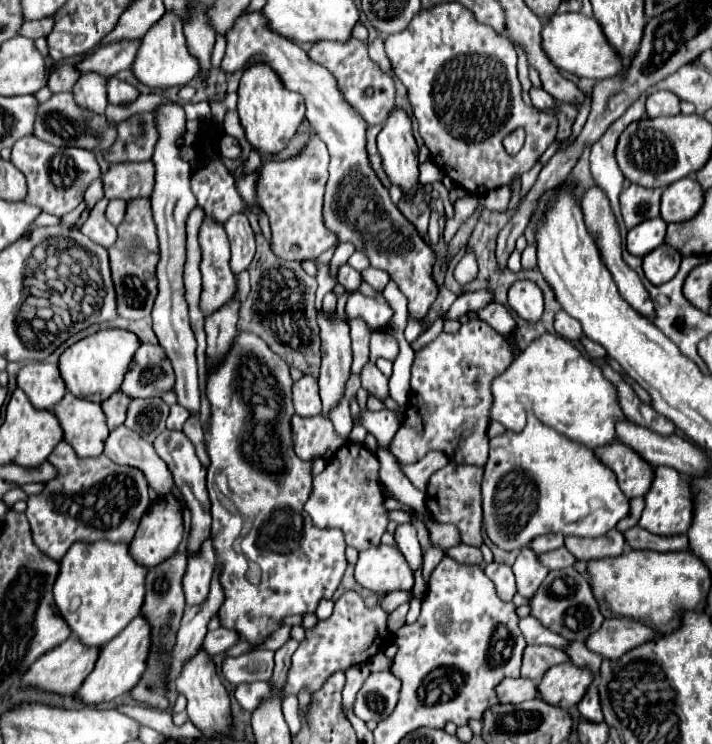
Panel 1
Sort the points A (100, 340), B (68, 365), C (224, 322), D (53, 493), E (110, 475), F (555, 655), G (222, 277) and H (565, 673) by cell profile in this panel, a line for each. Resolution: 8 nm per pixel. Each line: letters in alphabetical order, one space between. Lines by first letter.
A B
C
D E
F
G
H

